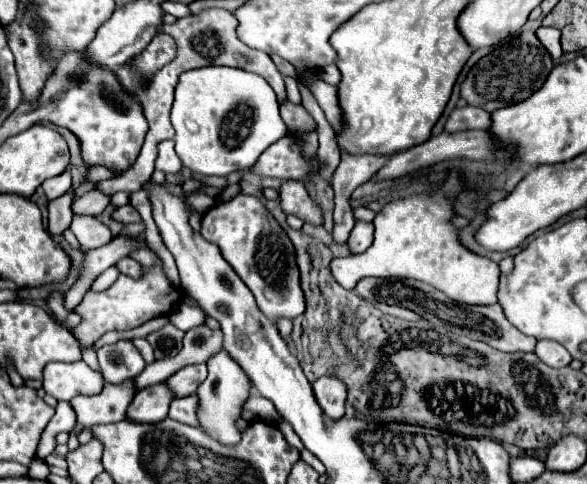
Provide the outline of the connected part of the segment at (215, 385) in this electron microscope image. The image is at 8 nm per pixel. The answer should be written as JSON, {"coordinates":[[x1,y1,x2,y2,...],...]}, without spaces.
{"coordinates":[[222,350,208,360,208,378,196,390,198,398,198,426,202,432,210,434,220,444,238,444,240,430,236,428,236,420,242,416,242,408,250,396,252,382,244,374,244,370]]}

